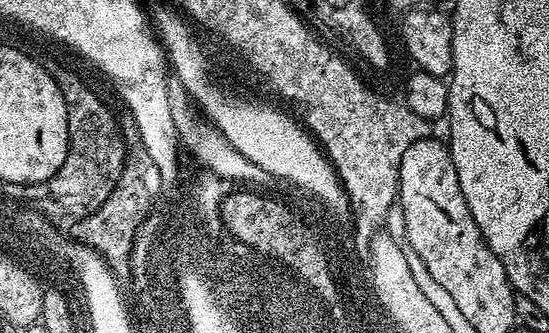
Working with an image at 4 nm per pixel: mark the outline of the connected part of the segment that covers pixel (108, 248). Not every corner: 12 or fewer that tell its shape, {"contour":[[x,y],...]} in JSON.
{"contour":[[143,146],[129,148],[134,177],[70,227],[118,281],[128,280],[131,235],[155,210],[163,175]]}

